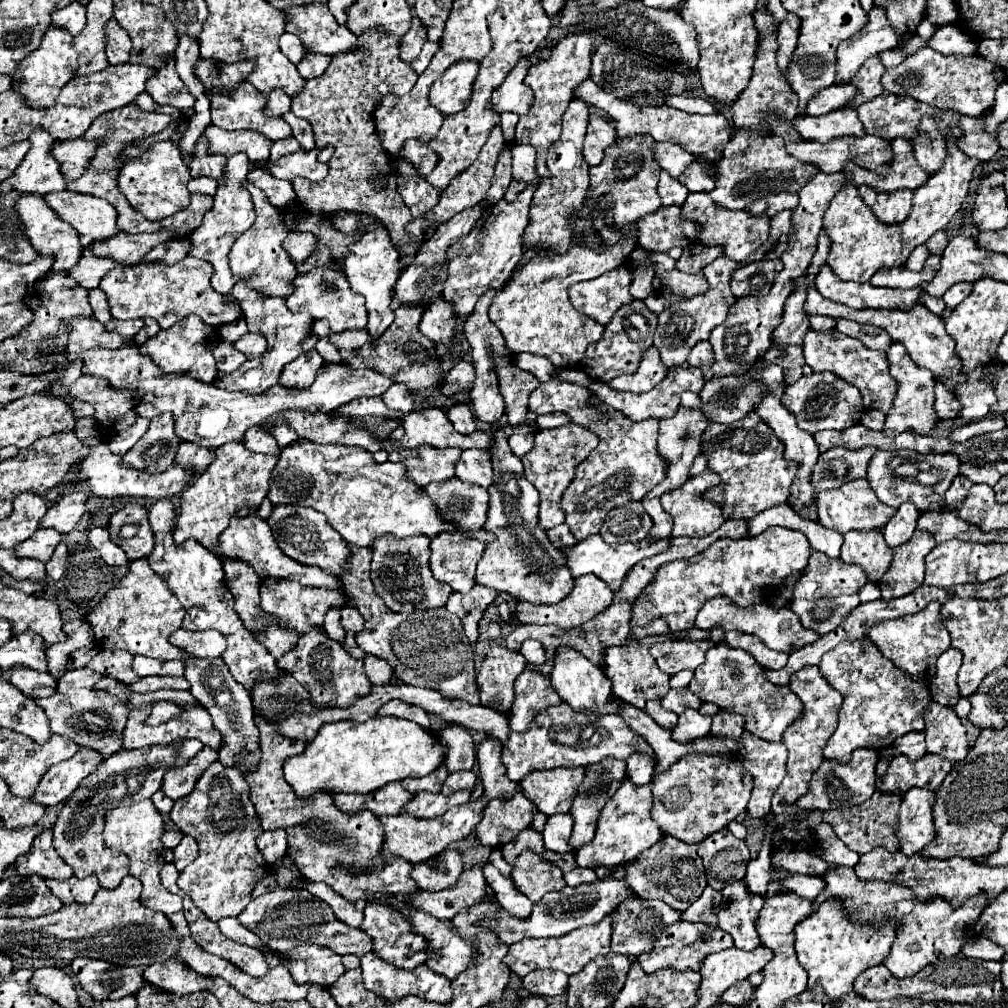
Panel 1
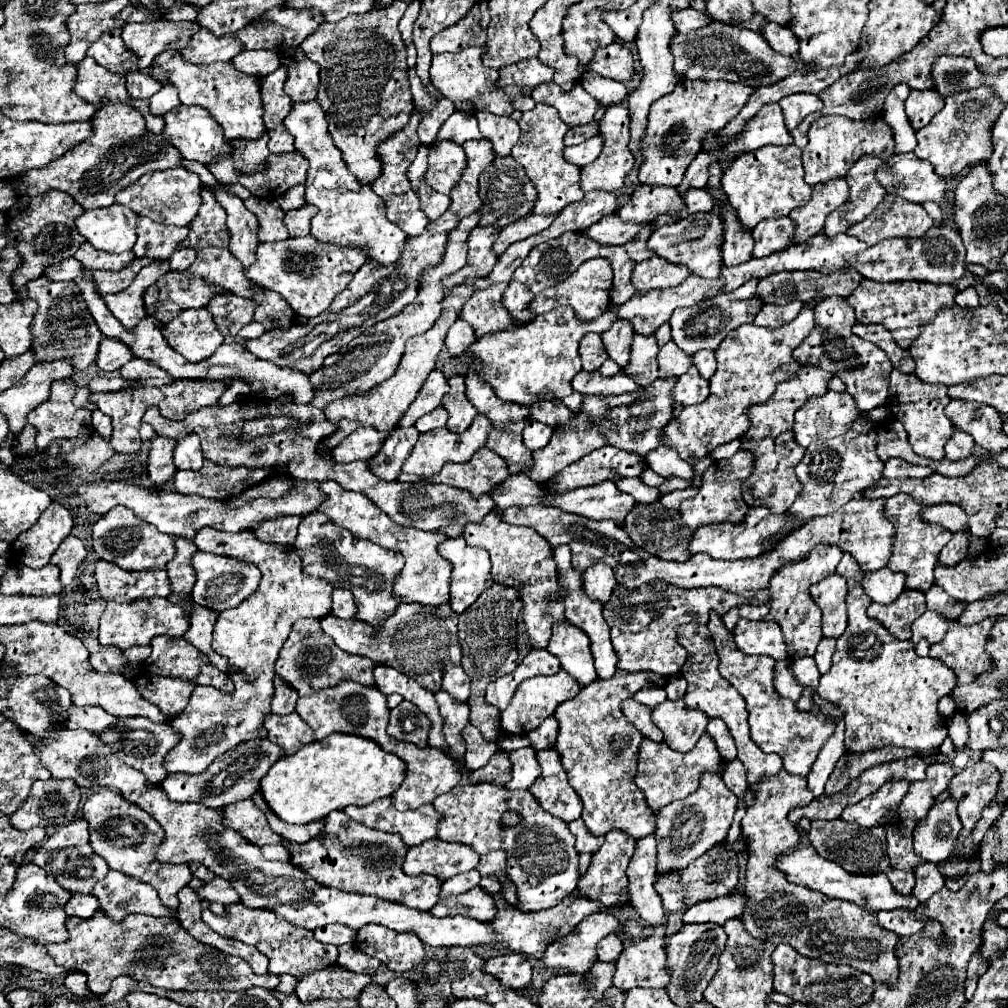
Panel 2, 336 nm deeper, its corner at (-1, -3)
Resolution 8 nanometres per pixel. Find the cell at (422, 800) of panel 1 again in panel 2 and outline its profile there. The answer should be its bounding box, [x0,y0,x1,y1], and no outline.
[471,750,511,786]

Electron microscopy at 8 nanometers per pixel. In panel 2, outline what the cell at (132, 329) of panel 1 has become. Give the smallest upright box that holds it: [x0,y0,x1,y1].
[97,338,131,372]

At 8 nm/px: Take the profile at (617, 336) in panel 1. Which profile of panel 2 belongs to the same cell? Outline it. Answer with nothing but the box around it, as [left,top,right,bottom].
[625,334,659,388]

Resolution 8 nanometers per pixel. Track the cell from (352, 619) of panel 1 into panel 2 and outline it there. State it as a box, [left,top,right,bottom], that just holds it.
[333,588,357,618]

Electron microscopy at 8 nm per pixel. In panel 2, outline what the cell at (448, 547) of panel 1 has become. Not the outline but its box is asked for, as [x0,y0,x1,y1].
[439,536,491,612]

